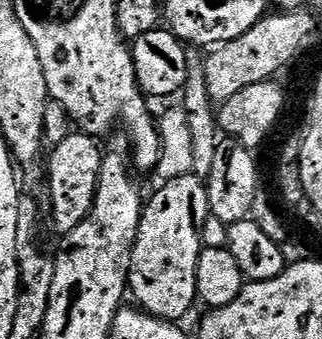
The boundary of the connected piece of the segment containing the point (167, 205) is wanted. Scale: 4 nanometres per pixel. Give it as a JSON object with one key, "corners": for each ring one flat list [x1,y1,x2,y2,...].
{"corners":[[155,192,150,200,146,201,131,254,129,292,147,315,179,322,197,304,197,262,205,240,203,236,195,240,191,212,203,212,203,208,199,208,199,196,187,196,187,192,167,192,167,196]]}

